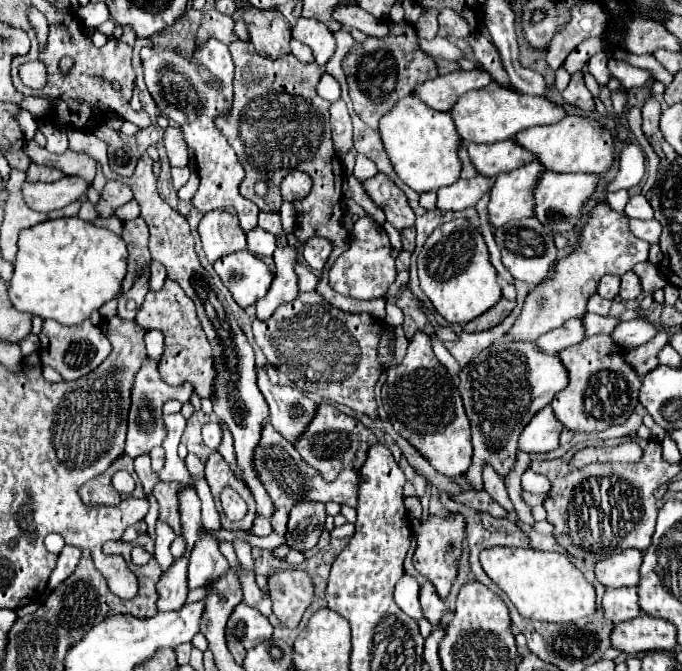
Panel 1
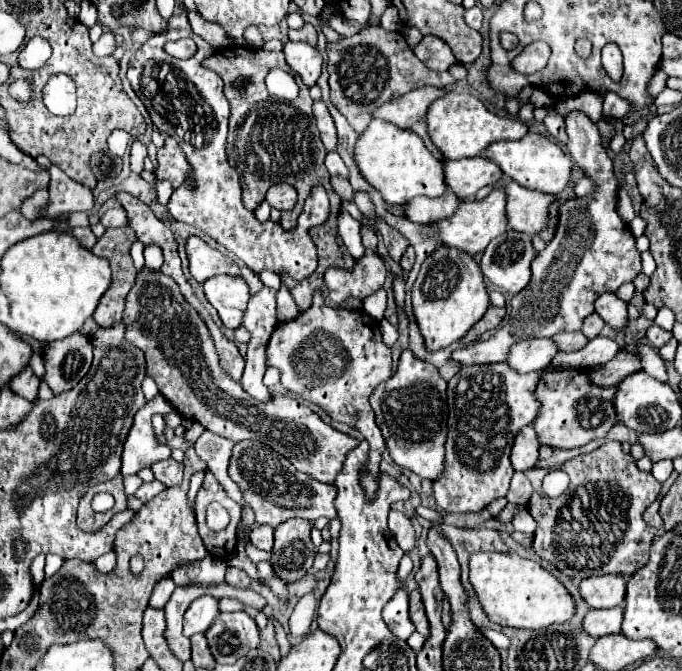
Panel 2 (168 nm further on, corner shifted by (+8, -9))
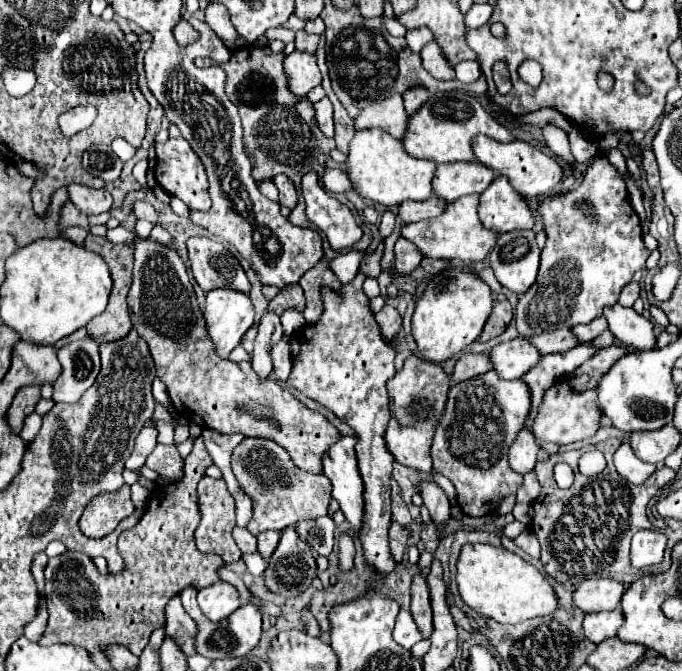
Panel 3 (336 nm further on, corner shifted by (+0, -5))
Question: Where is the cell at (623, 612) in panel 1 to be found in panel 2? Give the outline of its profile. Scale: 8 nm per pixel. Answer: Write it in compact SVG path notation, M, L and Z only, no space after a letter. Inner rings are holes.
M622 607L614 609L592 609L586 613L582 629L592 637L604 637L612 633L620 633L622 625Z

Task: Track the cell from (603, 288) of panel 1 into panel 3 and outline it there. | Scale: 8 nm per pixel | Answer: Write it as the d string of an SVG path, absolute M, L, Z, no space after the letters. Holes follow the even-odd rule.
M620 303L606 307L604 317L608 319L608 329L612 335L630 349L654 349L656 337L652 333L652 323L636 313L632 307L622 307Z

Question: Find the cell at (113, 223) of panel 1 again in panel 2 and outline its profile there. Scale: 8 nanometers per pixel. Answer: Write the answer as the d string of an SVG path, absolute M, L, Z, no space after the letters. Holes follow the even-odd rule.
M74 227L74 229L70 229L70 233L78 239L78 243L82 245L82 247L86 247L86 249L90 249L94 243L96 243L96 237L94 237L94 233L92 233L92 229L90 227Z

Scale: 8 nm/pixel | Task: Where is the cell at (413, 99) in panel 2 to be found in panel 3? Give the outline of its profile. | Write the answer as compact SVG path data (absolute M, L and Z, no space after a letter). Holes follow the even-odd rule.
M392 95L384 101L366 107L356 119L356 129L380 127L390 131L390 135L396 135L396 139L404 139L408 131L408 119L410 117L404 109L402 95Z

